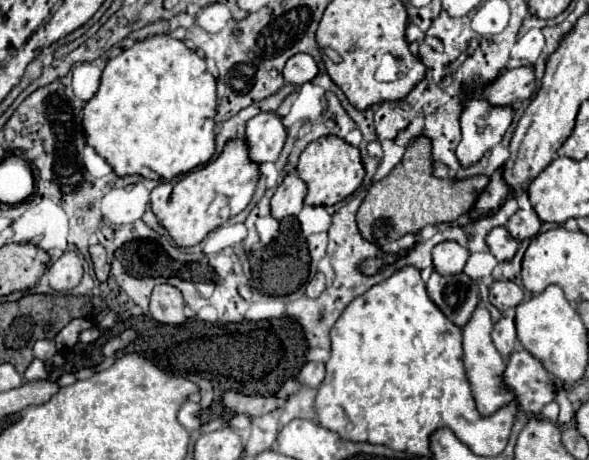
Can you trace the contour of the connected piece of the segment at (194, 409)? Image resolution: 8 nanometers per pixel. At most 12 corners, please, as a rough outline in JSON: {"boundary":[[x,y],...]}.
{"boundary":[[186,402],[178,414],[186,430],[198,430],[202,422],[200,404]]}

